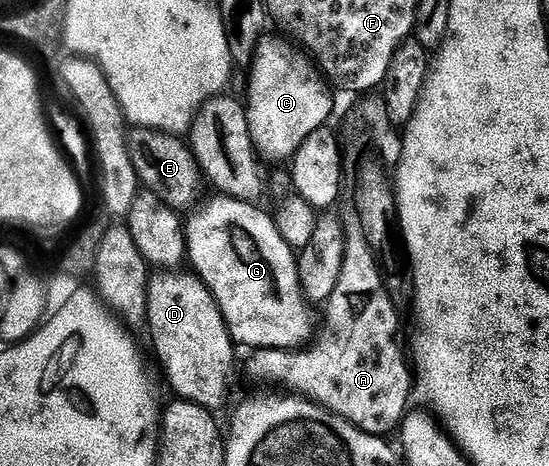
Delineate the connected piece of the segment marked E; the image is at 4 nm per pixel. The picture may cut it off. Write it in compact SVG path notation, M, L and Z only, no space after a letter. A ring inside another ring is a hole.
M134 127L127 137L127 151L139 184L154 191L175 211L182 213L185 207L193 208L199 202L198 190L204 187L204 176L185 138L171 135L168 131L153 131L150 127Z

